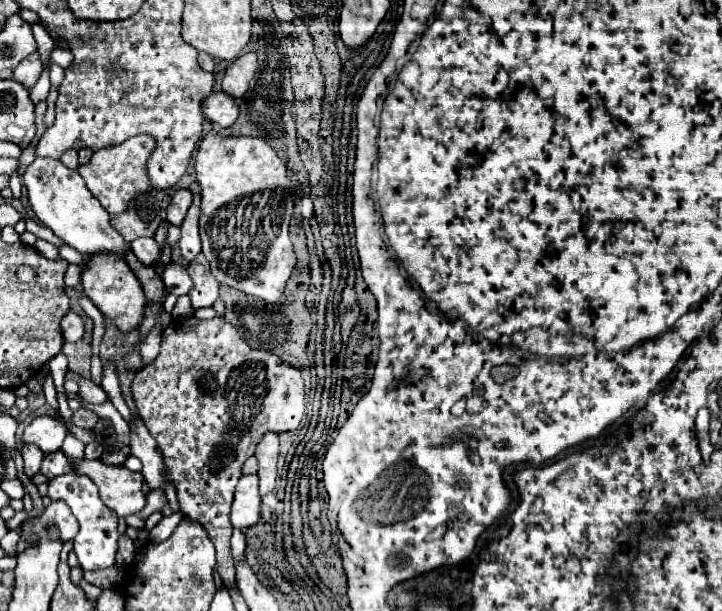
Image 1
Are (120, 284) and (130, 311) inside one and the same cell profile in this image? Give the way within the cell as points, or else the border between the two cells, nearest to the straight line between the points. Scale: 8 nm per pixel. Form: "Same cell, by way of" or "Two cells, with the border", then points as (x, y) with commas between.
Same cell, by way of (132, 291)

